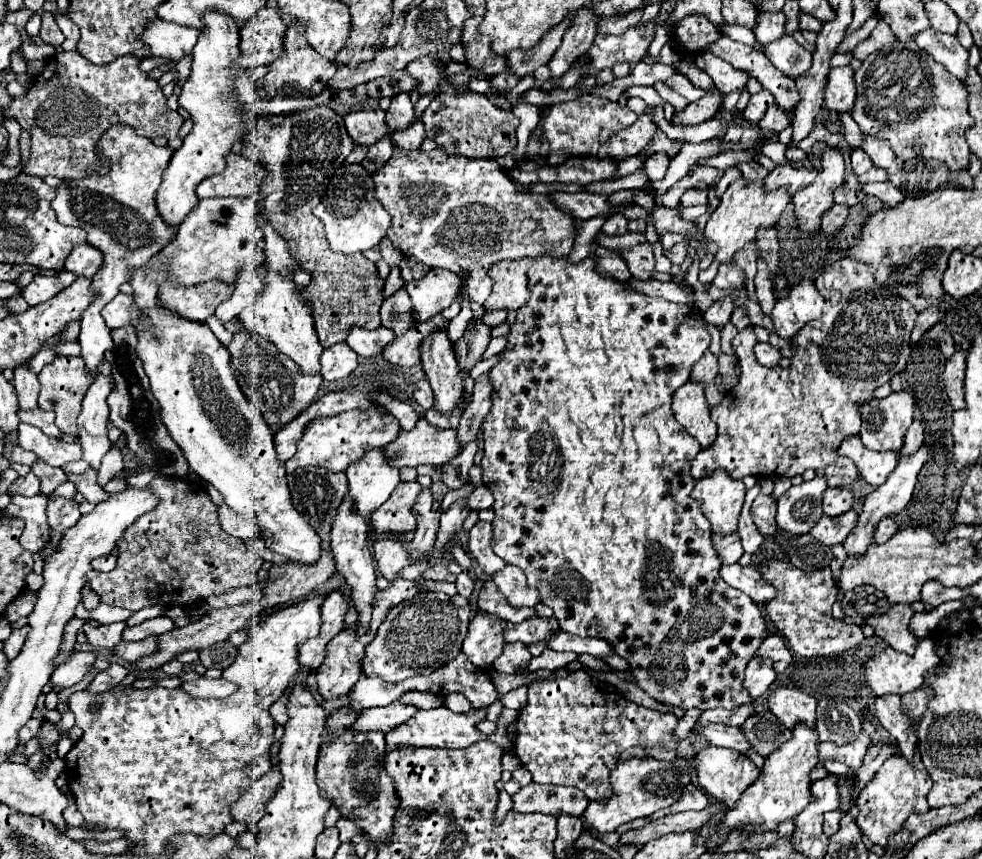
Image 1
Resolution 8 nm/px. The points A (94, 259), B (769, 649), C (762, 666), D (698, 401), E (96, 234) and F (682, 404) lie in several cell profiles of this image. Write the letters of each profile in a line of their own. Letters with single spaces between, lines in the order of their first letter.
A
B
C
D F
E

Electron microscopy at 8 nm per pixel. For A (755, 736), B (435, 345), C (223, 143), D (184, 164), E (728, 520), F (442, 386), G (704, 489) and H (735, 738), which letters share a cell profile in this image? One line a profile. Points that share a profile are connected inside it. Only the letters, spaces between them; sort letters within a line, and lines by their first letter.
A
B F
C D
E G
H

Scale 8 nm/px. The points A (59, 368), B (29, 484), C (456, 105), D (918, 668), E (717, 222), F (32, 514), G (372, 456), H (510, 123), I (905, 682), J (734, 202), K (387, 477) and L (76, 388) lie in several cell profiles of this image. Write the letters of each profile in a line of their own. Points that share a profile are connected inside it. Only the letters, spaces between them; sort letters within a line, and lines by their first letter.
A L
B
C H
D I
E J
F
G K

